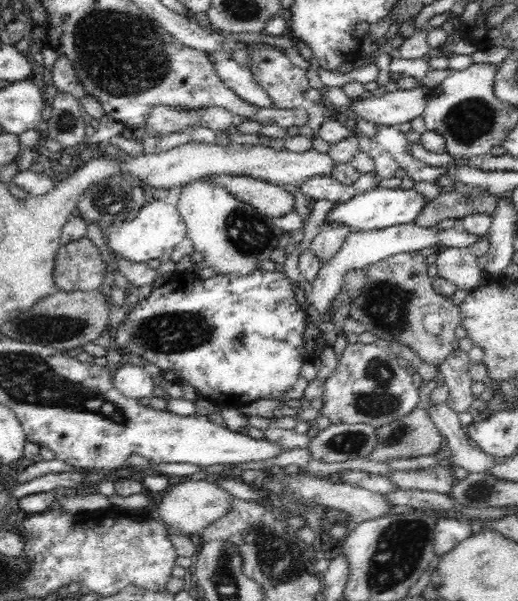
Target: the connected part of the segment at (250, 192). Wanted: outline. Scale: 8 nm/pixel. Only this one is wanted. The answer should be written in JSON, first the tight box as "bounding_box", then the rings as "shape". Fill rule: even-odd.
{"bounding_box":[205,175,294,218],"shape":[[[209,175],[205,179],[221,183],[241,202],[271,218],[285,216],[294,210],[294,195],[277,183],[239,175]]]}

